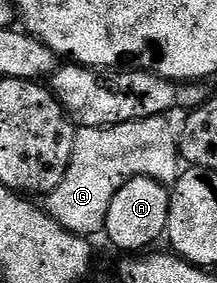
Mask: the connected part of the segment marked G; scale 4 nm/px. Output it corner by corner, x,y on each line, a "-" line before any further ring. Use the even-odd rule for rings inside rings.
156,116
110,128
77,128
67,174
63,174
63,182
59,182
59,186
47,196
49,217
60,228
77,236
93,238
96,232
104,233
111,198
115,198
127,182
146,176
172,186
183,171
183,161
178,133
167,121
165,116

